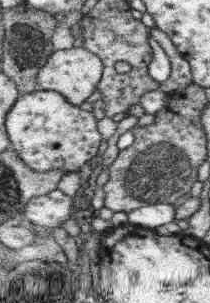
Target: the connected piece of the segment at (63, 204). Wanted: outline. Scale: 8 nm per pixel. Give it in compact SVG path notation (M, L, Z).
M55 189L48 195L32 197L25 204L23 216L38 228L62 228L64 221L73 219L72 207L74 198L62 193L60 189Z

